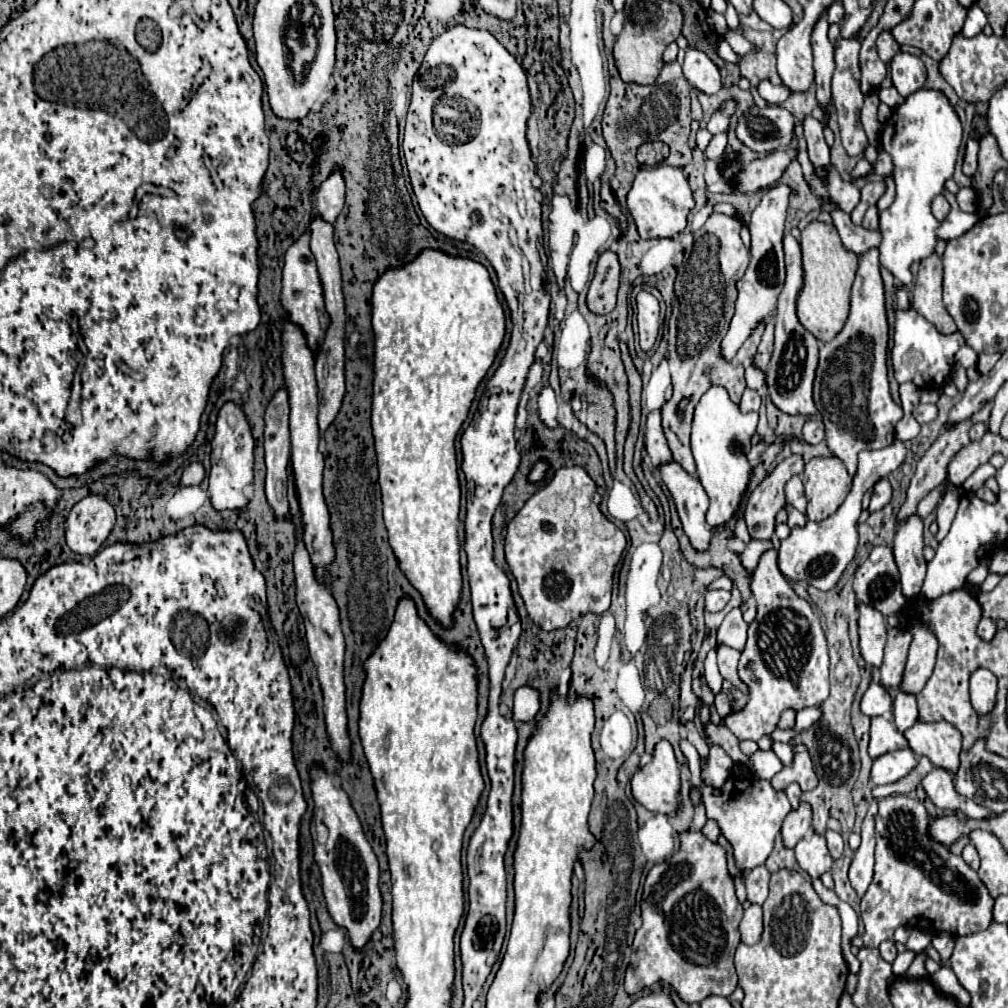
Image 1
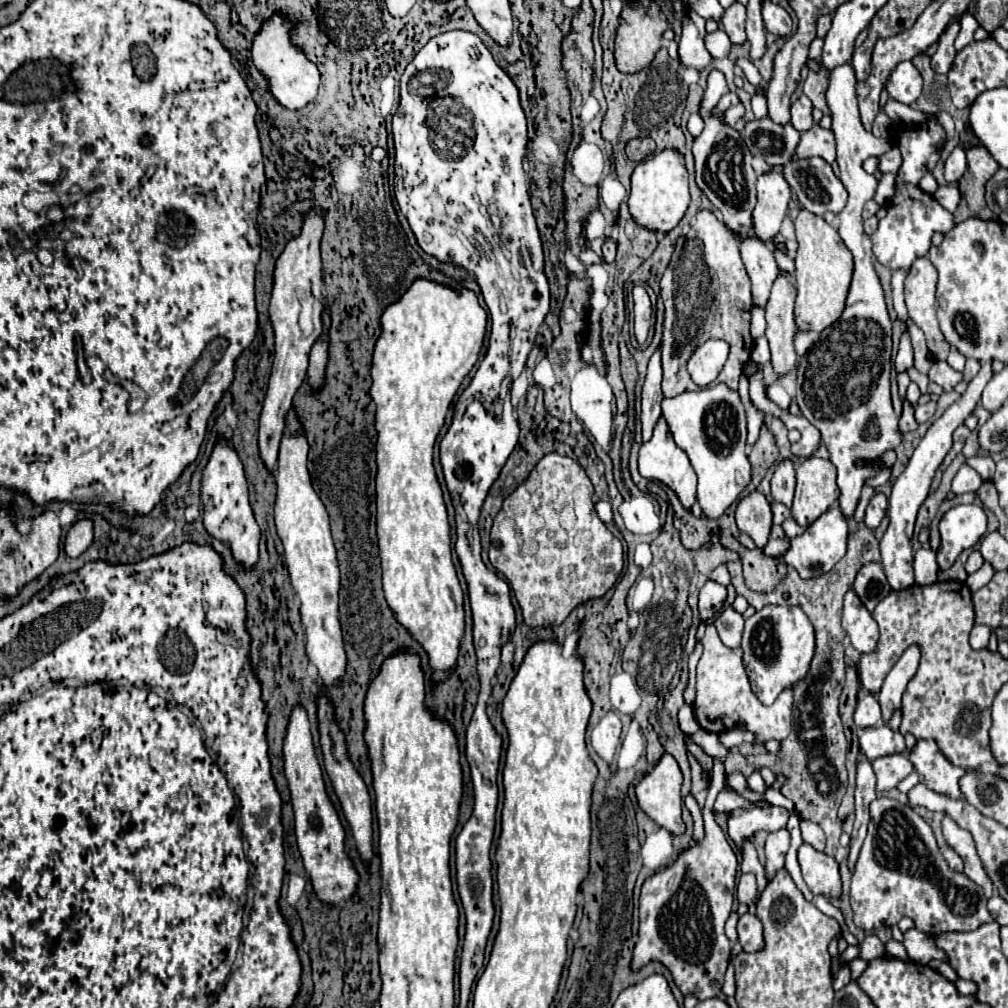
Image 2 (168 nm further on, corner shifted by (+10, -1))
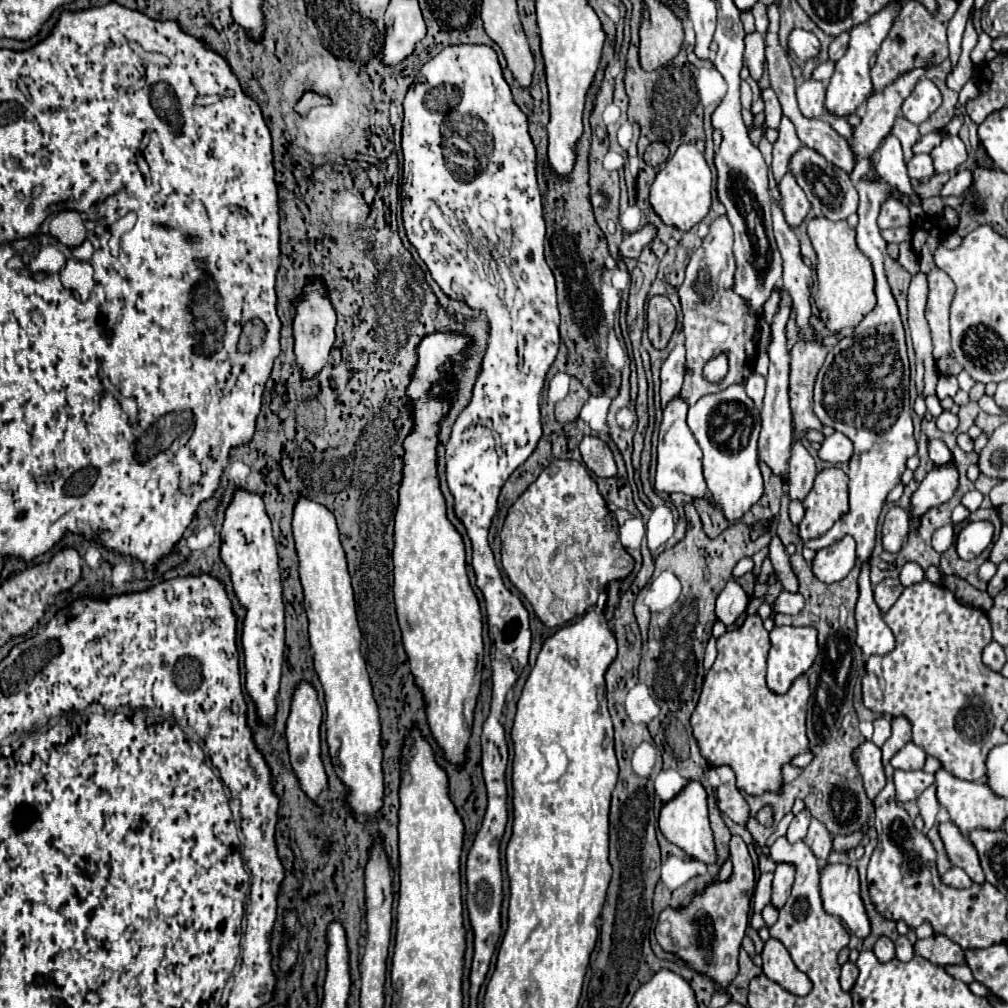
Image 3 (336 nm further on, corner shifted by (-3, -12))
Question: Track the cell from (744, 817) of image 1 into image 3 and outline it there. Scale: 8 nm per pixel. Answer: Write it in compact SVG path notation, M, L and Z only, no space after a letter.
M802 810L798 816L794 816L794 820L790 822L788 826L788 832L786 832L786 838L788 842L798 842L806 836L806 830L808 830L808 824L810 824L810 812L808 810Z

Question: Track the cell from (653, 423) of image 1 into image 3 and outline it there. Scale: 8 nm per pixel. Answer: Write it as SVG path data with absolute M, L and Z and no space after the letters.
M678 338L674 350L670 352L670 356L664 360L662 370L660 370L660 404L662 408L666 408L666 404L670 404L670 400L674 400L674 396L680 394L680 386L684 382L684 342L682 338Z

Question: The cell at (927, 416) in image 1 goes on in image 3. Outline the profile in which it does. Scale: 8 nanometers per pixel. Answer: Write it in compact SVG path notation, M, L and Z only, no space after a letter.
M944 410L944 412L936 418L936 426L938 426L938 430L942 430L942 432L954 432L956 426L958 426L958 416L952 414L952 412L948 412L948 410Z

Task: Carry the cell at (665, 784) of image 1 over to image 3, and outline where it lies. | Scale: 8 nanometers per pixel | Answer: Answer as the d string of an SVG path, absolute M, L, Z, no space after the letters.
M690 780L670 802L666 802L660 810L660 818L658 818L658 826L660 832L676 846L680 846L688 856L698 858L700 862L714 862L716 860L716 852L714 852L714 838L712 838L712 830L708 824L708 806L706 806L706 792L702 788L700 782Z

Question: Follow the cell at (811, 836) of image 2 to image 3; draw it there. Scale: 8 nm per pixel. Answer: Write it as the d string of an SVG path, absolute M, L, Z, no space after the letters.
M812 818L810 828L808 828L806 842L808 842L808 846L812 848L812 852L814 852L814 856L816 856L818 860L826 860L826 858L828 858L828 854L830 854L830 850L832 850L832 838L830 838L826 826L824 826L820 820Z

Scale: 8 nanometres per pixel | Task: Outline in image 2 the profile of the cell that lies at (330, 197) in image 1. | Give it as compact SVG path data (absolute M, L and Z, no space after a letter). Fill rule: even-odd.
M311 211L305 217L301 235L291 239L285 247L285 251L279 255L275 263L275 283L273 283L273 295L271 295L271 323L275 329L275 359L273 359L273 369L271 369L271 379L269 379L269 389L263 401L263 411L261 411L261 423L259 423L259 451L265 461L265 465L273 471L277 467L277 451L279 443L283 437L285 429L285 419L291 409L291 399L299 385L303 383L309 367L309 353L313 343L319 339L323 333L323 273L321 273L321 255L319 255L319 241L323 233L323 221L321 221L321 211ZM301 297L313 297L317 299L313 303L313 317L315 317L315 331L307 337L303 337L299 329L299 313L301 313Z

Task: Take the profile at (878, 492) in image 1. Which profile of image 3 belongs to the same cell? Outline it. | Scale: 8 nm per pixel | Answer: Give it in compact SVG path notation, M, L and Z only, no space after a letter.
M892 506L884 518L882 526L882 542L886 552L898 552L902 548L902 542L910 530L910 514L904 508Z

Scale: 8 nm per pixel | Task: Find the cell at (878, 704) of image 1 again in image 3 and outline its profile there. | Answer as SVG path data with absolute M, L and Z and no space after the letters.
M886 716L876 718L874 720L874 736L872 736L872 742L876 746L882 746L888 736L890 736L890 720Z

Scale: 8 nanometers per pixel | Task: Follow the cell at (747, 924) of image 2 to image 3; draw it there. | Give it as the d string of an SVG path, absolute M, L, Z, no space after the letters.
M768 938L760 956L764 962L762 970L770 980L778 982L782 988L786 988L788 992L798 994L798 996L804 996L810 992L808 976L794 966L790 954L786 952L786 948L780 940Z

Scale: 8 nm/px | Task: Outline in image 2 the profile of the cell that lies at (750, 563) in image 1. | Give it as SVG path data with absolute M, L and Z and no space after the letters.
M789 537L783 539L769 539L769 545L765 547L765 553L771 557L781 557L789 549Z

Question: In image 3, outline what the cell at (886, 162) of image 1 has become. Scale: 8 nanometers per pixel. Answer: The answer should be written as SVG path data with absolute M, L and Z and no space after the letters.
M918 154L918 156L914 156L906 166L908 166L908 176L914 178L914 180L934 174L934 166L932 166L932 160L930 160L928 154Z

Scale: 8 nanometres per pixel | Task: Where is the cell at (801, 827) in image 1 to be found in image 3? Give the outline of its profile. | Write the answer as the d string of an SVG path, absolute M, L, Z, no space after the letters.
M780 862L774 870L774 882L772 882L772 904L776 908L782 908L790 896L790 888L794 882L794 864Z

